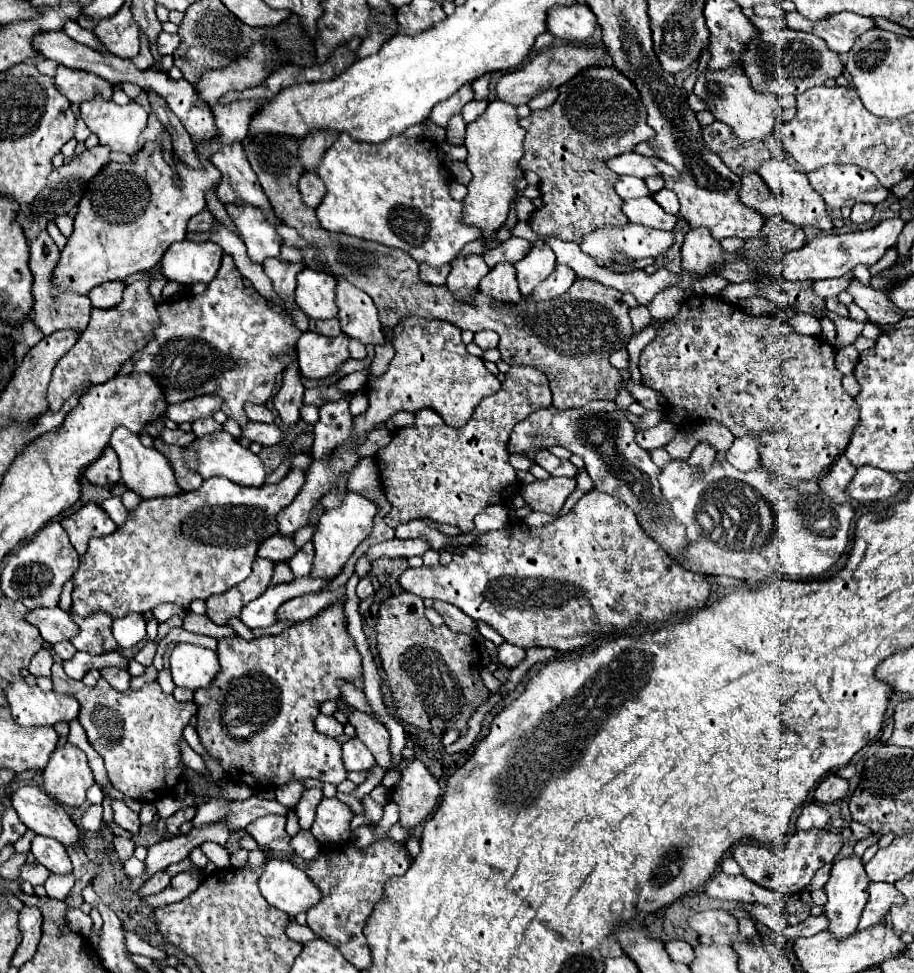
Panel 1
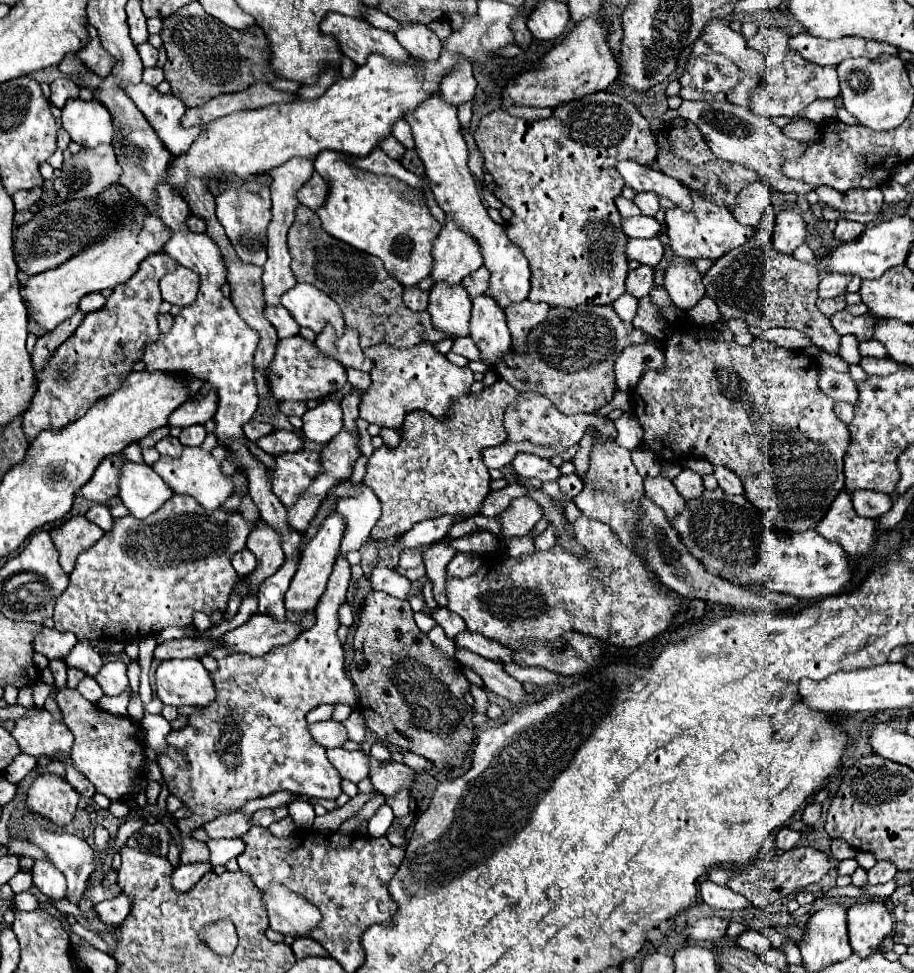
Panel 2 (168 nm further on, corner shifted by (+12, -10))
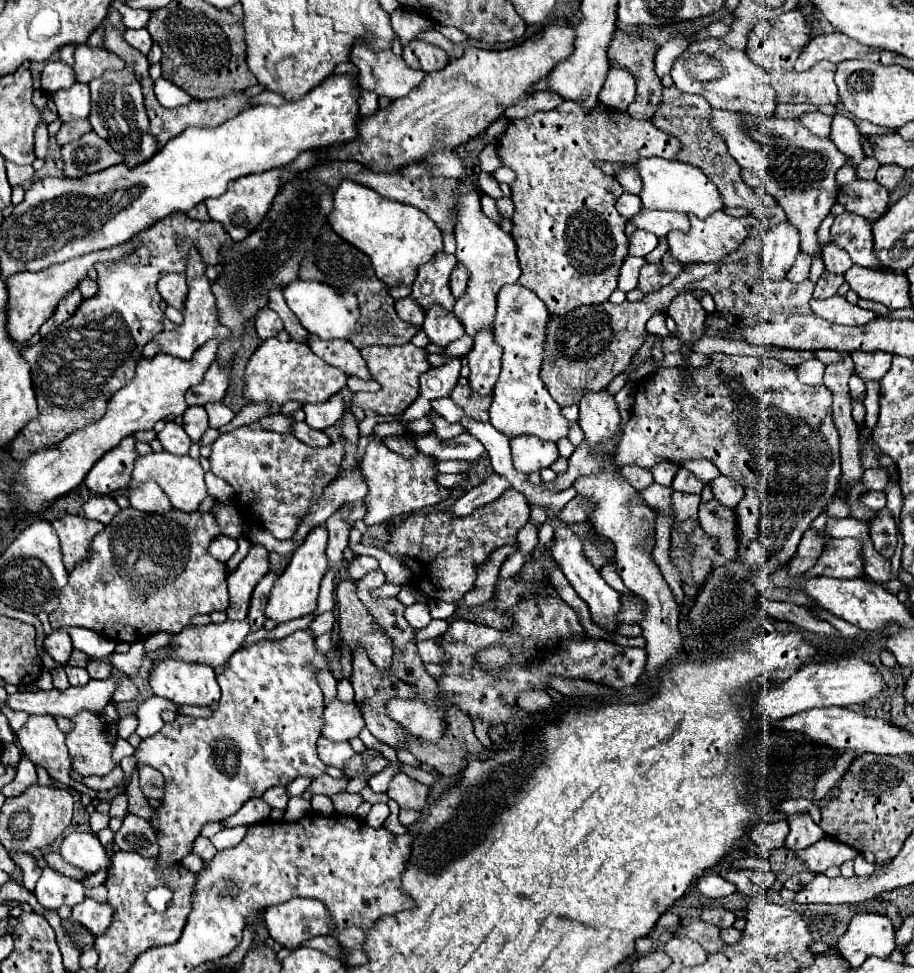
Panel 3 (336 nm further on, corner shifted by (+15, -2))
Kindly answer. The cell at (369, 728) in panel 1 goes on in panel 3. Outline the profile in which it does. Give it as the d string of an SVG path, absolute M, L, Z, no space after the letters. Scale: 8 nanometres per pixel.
M397 773L393 775L391 783L389 783L389 799L397 801L401 809L417 809L421 811L425 807L425 801L427 801L427 793L429 793L429 787L407 777L405 773Z

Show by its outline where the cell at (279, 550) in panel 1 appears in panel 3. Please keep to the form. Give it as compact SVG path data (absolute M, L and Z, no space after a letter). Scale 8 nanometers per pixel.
M219 535L209 545L209 553L213 553L215 559L221 559L223 563L227 563L235 555L235 551L237 551L237 539L225 537L225 535Z

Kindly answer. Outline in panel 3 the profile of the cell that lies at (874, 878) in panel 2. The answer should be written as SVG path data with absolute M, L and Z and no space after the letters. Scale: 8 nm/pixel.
M861 855L855 857L855 875L873 875L877 871L877 863L867 863Z

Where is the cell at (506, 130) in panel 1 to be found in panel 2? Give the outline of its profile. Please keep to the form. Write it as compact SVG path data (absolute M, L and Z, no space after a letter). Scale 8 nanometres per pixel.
M446 219L446 227L440 231L436 243L434 243L434 267L430 271L430 277L434 283L448 283L456 285L466 275L482 267L482 255L480 245L470 239L464 231L452 223L452 219Z

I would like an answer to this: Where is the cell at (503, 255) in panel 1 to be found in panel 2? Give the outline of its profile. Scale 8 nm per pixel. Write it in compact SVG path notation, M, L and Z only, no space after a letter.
M480 267L472 275L464 277L462 285L468 291L468 295L472 295L472 299L474 299L476 295L482 295L488 289L488 279L490 279L490 273L484 271L484 267Z

